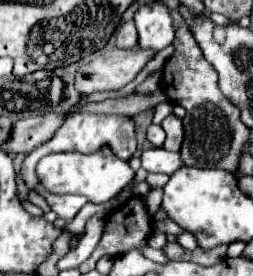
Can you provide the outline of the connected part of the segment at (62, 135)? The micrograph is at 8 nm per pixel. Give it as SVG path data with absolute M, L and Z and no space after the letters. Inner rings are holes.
M77 113L77 115L71 115L67 119L67 123L63 123L57 131L57 135L49 141L49 143L43 143L41 147L33 149L25 161L23 161L23 167L21 167L21 177L27 185L29 191L37 191L39 193L39 187L37 187L37 179L35 179L35 165L41 157L49 155L49 153L57 153L57 151L77 151L77 153L95 153L97 149L101 149L103 145L107 145L117 157L121 157L123 161L127 161L133 153L135 153L135 147L137 147L137 141L135 141L135 129L133 129L133 119L131 117L121 117L121 115L85 115L85 113Z

